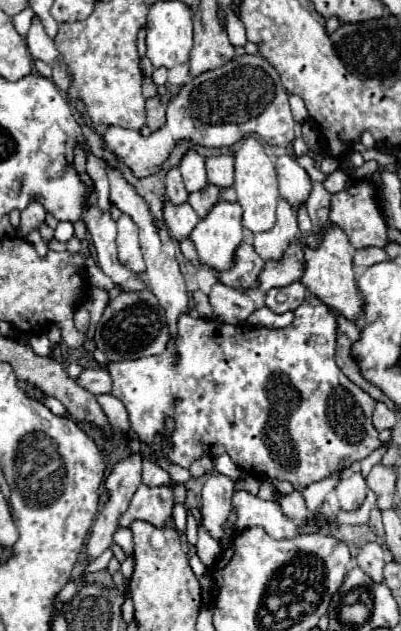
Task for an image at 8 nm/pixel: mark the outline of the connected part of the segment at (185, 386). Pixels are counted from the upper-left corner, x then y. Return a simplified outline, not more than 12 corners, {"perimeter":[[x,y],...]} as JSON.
{"perimeter":[[315,295],[285,329],[181,315],[111,395],[171,463],[305,489],[383,445]]}

